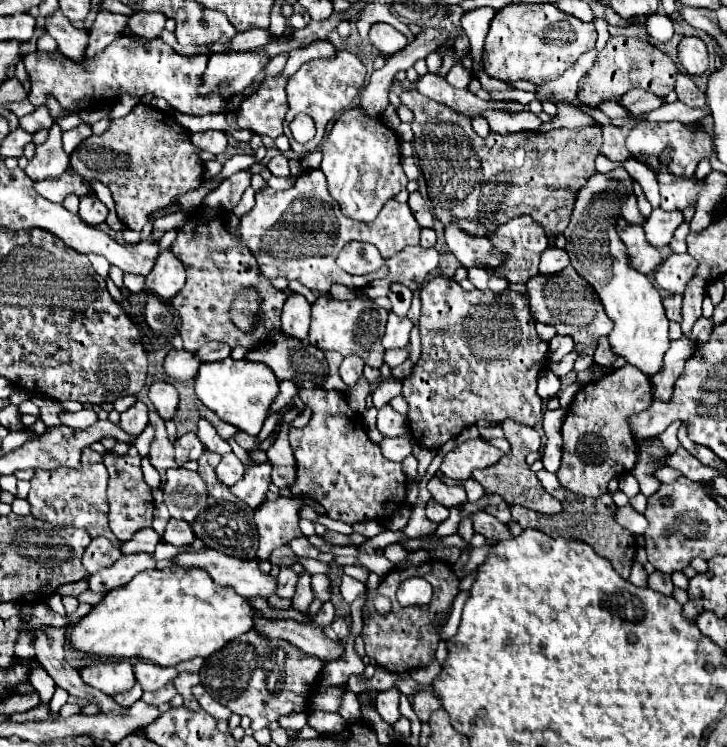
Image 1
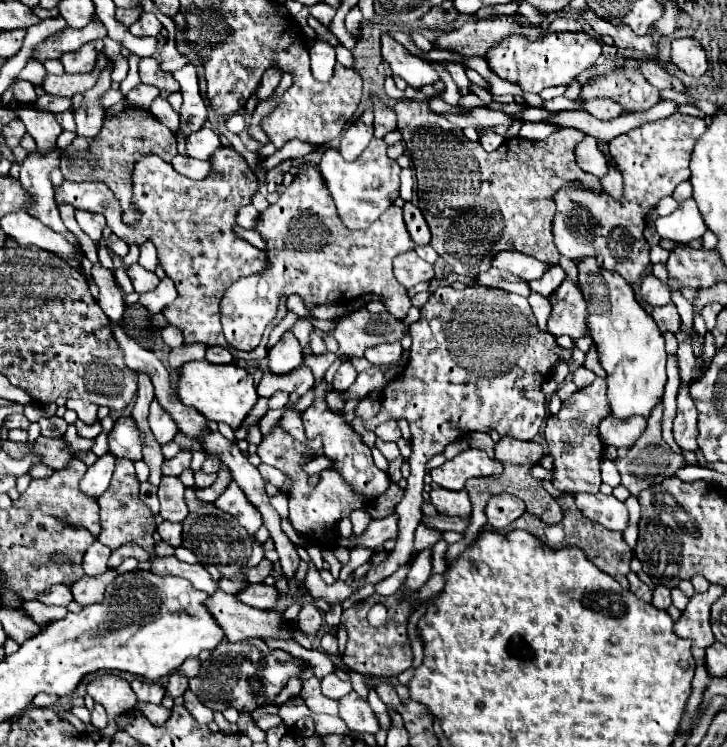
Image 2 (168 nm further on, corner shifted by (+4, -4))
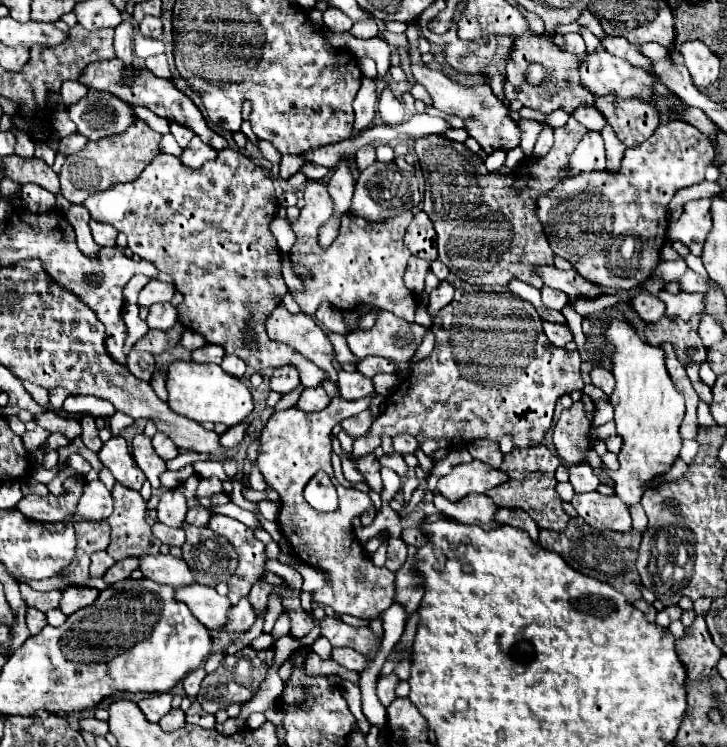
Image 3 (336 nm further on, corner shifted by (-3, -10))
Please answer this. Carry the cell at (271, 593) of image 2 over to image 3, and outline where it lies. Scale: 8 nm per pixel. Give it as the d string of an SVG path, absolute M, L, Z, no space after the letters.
M244 596L228 614L228 624L226 624L226 632L244 632L248 630L256 620L256 612L254 606L250 604L250 598Z

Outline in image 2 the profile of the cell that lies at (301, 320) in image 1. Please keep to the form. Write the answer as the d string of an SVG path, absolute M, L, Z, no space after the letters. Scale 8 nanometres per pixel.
M285 332L283 338L269 350L265 364L267 364L267 370L277 376L289 374L303 364L299 342L295 342L295 336L291 332Z

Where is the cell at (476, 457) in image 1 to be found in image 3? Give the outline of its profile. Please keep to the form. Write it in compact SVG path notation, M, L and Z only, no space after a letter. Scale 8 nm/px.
M472 460L470 464L458 464L454 470L446 476L442 476L436 484L438 492L448 498L450 502L462 500L464 496L472 492L486 492L502 482L506 482L506 474L502 470L496 470L480 460Z

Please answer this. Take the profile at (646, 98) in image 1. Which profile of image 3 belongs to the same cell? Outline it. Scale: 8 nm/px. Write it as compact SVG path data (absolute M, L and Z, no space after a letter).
M580 106L580 108L576 108L574 116L576 116L576 120L578 120L580 124L584 124L588 130L600 132L600 130L606 126L606 118L602 116L602 112L598 112L596 106L586 106L586 108Z

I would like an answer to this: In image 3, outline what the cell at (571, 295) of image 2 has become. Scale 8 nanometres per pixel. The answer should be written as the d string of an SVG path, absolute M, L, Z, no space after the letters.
M544 322L544 334L548 336L548 340L554 344L554 346L566 346L570 340L572 340L572 332L570 332L570 326L568 324L552 324L552 322Z

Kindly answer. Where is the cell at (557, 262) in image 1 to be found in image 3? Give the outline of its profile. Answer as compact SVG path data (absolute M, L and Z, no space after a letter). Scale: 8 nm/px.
M544 286L542 288L542 304L552 310L562 310L568 304L568 296L564 292L558 292L558 290Z

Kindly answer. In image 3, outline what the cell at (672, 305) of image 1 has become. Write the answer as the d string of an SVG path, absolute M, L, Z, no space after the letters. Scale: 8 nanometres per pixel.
M662 318L654 324L648 324L646 342L650 342L652 346L660 346L662 342L674 344L676 356L684 364L690 360L696 360L696 362L706 360L706 346L698 336L698 318L690 322Z

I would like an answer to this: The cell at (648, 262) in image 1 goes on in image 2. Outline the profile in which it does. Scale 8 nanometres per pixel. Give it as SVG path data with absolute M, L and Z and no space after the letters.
M673 114L671 118L645 122L627 134L611 140L613 158L623 174L623 196L615 200L601 190L589 190L579 182L569 182L555 194L557 212L553 218L553 242L557 250L579 262L587 256L597 258L603 270L621 274L629 284L635 284L649 266L649 244L643 236L647 212L655 204L671 196L675 186L689 180L689 160L695 142L705 132L705 120L687 114Z

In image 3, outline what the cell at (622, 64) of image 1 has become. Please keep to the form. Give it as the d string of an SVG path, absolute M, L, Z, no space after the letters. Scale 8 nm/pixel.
M606 94L596 96L594 106L606 116L608 124L616 130L616 136L626 146L640 144L660 124L658 110L652 104L646 104L646 100L638 98L622 100L620 96Z

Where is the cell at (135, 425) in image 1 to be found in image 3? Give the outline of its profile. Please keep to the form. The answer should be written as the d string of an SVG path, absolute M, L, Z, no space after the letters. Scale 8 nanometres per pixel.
M112 436L108 442L104 442L102 450L98 452L98 458L106 468L110 468L110 472L120 484L140 490L140 486L146 482L144 472L134 464L134 458L128 450L128 442L122 436Z

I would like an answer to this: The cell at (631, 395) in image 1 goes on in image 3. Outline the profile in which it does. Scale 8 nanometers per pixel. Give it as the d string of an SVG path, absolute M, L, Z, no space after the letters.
M576 400L570 410L562 410L554 426L552 442L556 446L558 458L570 466L586 462L584 456L592 448L588 432L590 432L590 420L586 416L584 402Z

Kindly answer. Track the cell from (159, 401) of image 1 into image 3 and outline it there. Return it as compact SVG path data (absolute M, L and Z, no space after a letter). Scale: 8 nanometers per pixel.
M156 432L156 436L152 438L152 446L154 446L156 454L162 456L164 460L172 460L172 458L176 458L180 454L178 446L174 446L170 436L166 436L164 432Z

